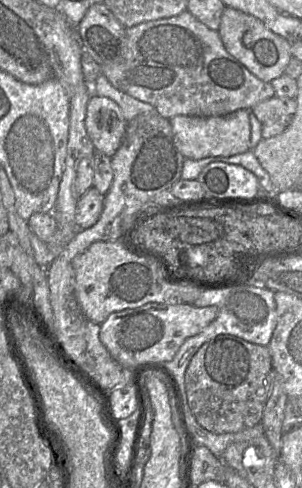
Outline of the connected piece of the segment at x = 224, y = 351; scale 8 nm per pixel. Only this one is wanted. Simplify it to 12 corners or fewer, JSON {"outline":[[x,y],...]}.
{"outline":[[221,334],[185,372],[197,422],[236,433],[261,422],[267,346]]}

